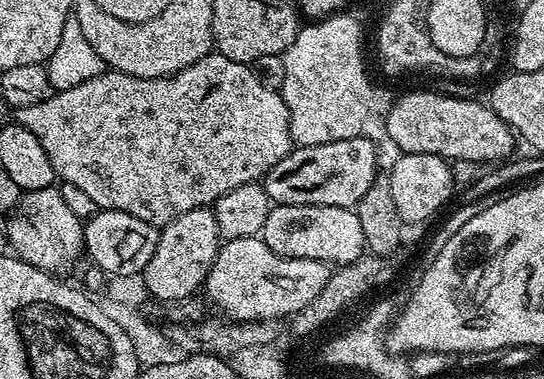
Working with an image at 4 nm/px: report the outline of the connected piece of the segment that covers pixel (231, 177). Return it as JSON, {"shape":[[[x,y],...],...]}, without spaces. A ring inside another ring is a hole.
{"shape":[[[216,51],[209,52],[203,59],[191,63],[191,67],[174,73],[171,77],[136,77],[116,71],[103,71],[99,76],[70,89],[53,91],[38,100],[30,100],[24,107],[18,108],[16,113],[16,124],[27,127],[27,131],[31,131],[31,135],[35,135],[39,143],[43,143],[43,151],[47,151],[47,159],[51,159],[54,174],[64,184],[79,187],[79,191],[84,191],[97,204],[98,210],[123,211],[158,227],[170,225],[187,211],[213,206],[223,195],[227,195],[227,191],[235,191],[235,187],[260,182],[265,173],[271,171],[271,167],[275,167],[275,163],[279,163],[279,159],[286,157],[295,147],[295,140],[290,133],[287,103],[280,92],[268,89],[246,62],[227,59],[227,55]]]}

